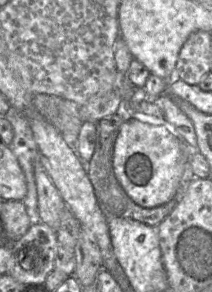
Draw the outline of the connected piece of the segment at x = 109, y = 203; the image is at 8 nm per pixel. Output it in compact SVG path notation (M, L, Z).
M97 128L94 154L87 165L84 165L93 185L98 204L107 220L111 220L113 218L131 218L150 226L157 227L167 216L170 215L170 213L177 206L178 202L174 197L171 201L159 207L145 208L135 203L128 196L117 180L113 169L114 145L117 134L118 131L109 137L109 130L106 133L106 130L98 130Z

